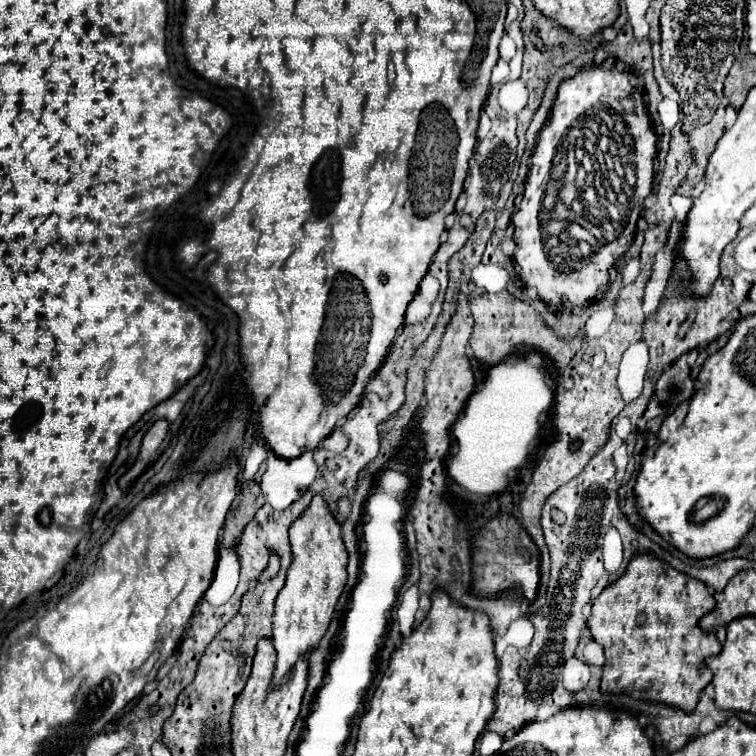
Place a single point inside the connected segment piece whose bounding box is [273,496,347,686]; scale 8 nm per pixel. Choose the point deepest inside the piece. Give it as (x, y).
(303, 610)

